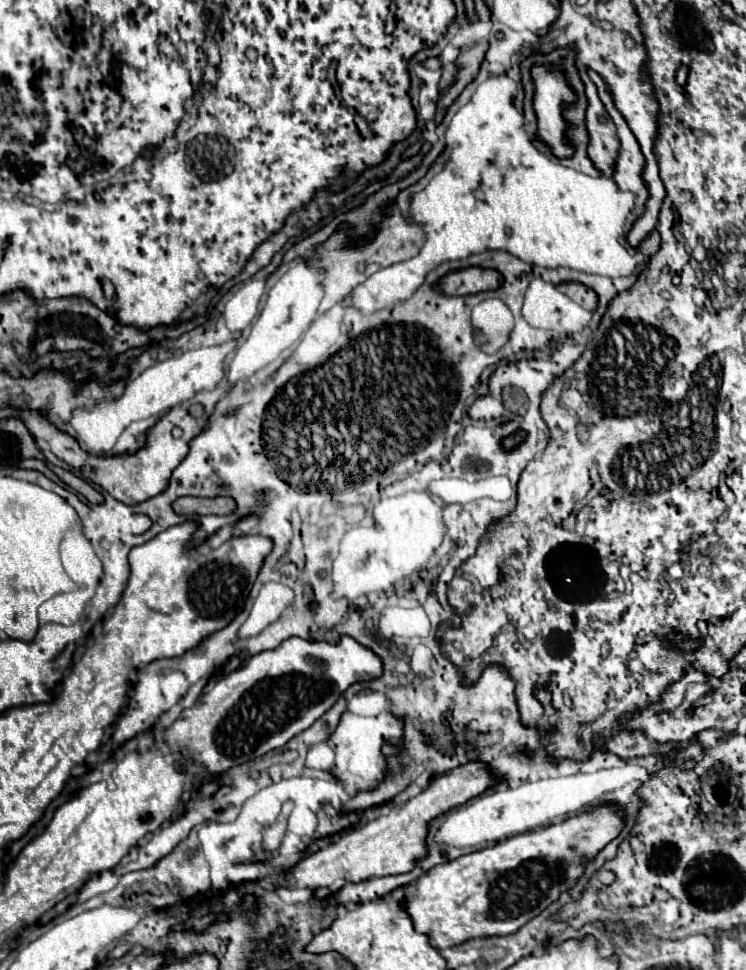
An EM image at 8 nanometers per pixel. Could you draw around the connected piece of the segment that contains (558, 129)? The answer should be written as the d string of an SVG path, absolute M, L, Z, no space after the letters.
M541 66L533 68L535 78L535 112L537 112L537 124L539 132L537 138L543 140L553 148L553 154L559 158L571 156L573 148L567 146L565 140L565 120L561 116L561 102L573 102L575 94L565 82L565 76L561 72L549 72Z

